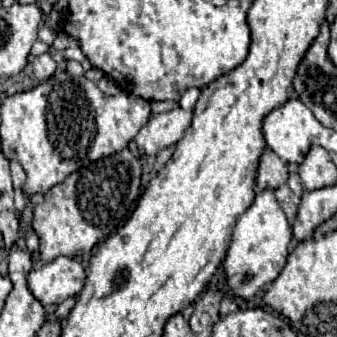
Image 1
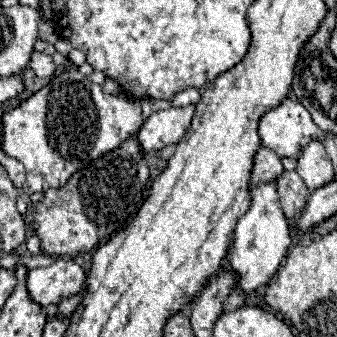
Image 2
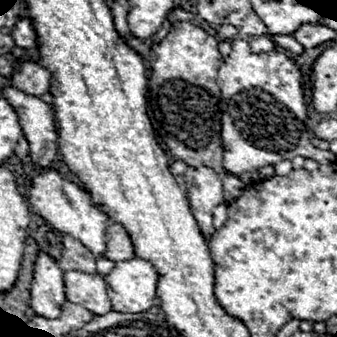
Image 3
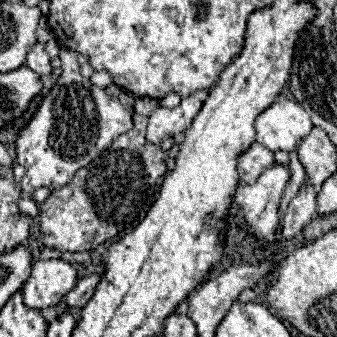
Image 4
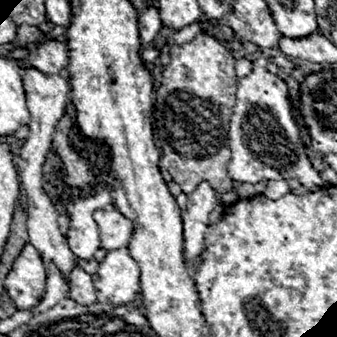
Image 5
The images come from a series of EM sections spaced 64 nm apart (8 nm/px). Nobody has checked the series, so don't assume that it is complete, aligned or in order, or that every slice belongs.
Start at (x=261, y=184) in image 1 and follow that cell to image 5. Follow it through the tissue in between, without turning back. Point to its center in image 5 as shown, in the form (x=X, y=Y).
(x=115, y=230)

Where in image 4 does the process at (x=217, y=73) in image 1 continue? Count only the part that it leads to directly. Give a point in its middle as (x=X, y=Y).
(x=164, y=23)

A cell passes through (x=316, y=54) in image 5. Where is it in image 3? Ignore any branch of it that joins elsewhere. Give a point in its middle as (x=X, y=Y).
(x=311, y=37)

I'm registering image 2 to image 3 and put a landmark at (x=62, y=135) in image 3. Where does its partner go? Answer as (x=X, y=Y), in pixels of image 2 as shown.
(x=206, y=274)

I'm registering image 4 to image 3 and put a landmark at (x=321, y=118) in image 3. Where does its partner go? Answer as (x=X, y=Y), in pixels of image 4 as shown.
(x=36, y=77)

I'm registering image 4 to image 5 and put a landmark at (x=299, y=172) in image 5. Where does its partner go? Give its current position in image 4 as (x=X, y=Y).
(x=75, y=77)

